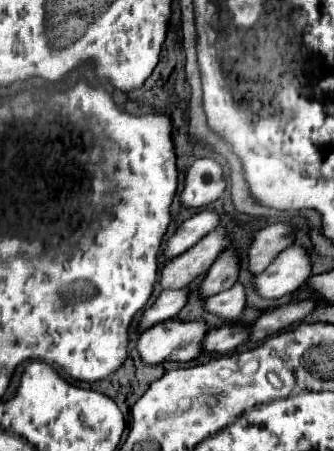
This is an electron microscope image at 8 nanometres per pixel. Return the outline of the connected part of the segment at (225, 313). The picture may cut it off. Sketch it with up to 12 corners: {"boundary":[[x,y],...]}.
{"boundary":[[245,287],[209,297],[205,309],[223,319],[239,319]]}

